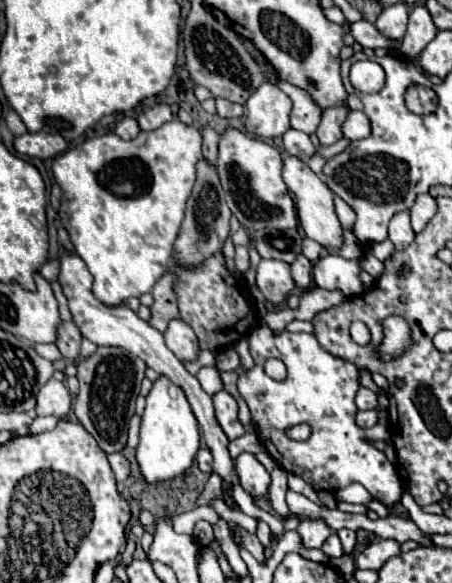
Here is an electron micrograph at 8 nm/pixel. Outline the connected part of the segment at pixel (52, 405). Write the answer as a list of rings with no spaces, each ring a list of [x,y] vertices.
[[[50,379],[38,393],[36,413],[38,415],[56,415],[58,419],[62,419],[70,411],[70,405],[72,405],[72,397],[70,397],[68,387],[62,381]]]

